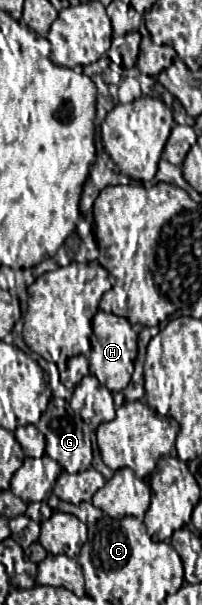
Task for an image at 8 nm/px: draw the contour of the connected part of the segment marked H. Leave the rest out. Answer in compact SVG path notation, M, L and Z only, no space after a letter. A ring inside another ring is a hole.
M98 311L92 319L93 334L91 336L91 353L89 360L90 374L94 375L102 385L112 393L122 391L132 377L134 359L136 359L136 333L132 331L126 317L118 317L114 313Z

